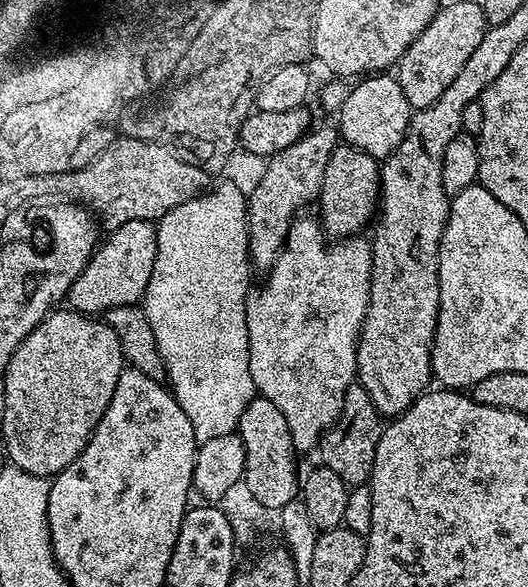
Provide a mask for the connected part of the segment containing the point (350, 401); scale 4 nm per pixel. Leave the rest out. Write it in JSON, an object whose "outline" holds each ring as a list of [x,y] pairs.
{"outline":[[[359,382],[353,383],[344,397],[344,409],[340,417],[324,432],[320,440],[320,452],[324,465],[338,474],[347,488],[360,487],[370,482],[372,465],[376,457],[376,445],[382,436],[384,423],[377,409],[372,405],[372,397]]]}

